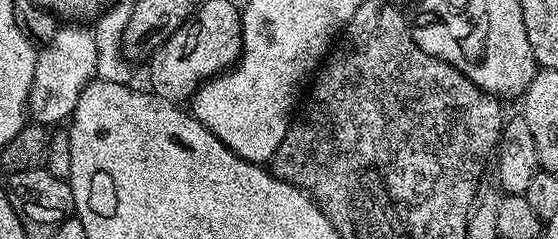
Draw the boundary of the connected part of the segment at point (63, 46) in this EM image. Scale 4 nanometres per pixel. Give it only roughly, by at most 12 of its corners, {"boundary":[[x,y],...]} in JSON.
{"boundary":[[57,27],[36,54],[27,115],[63,125],[96,75],[92,32]]}

